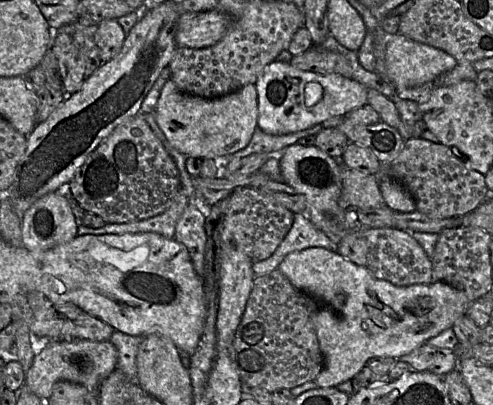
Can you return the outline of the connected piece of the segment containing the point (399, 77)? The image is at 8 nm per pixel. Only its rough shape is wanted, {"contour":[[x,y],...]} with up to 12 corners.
{"contour":[[400,33],[385,59],[397,88],[430,82],[457,65],[445,51]]}

